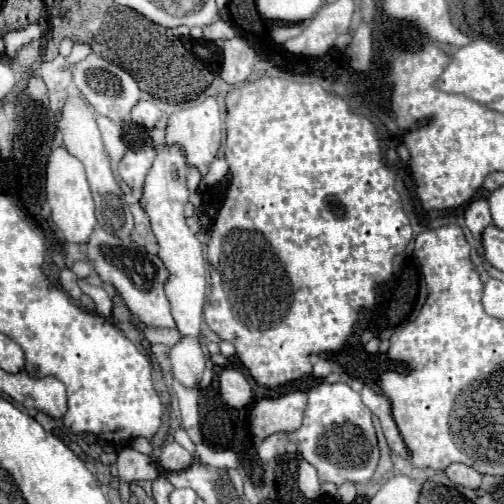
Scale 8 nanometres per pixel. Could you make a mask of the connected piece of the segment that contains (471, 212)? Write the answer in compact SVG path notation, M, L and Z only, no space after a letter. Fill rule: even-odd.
M476 199L472 201L466 211L464 211L464 217L466 217L466 227L472 231L472 235L476 239L480 239L480 233L484 231L484 227L488 227L492 223L492 217L490 217L490 209L488 209L488 201L486 199Z

